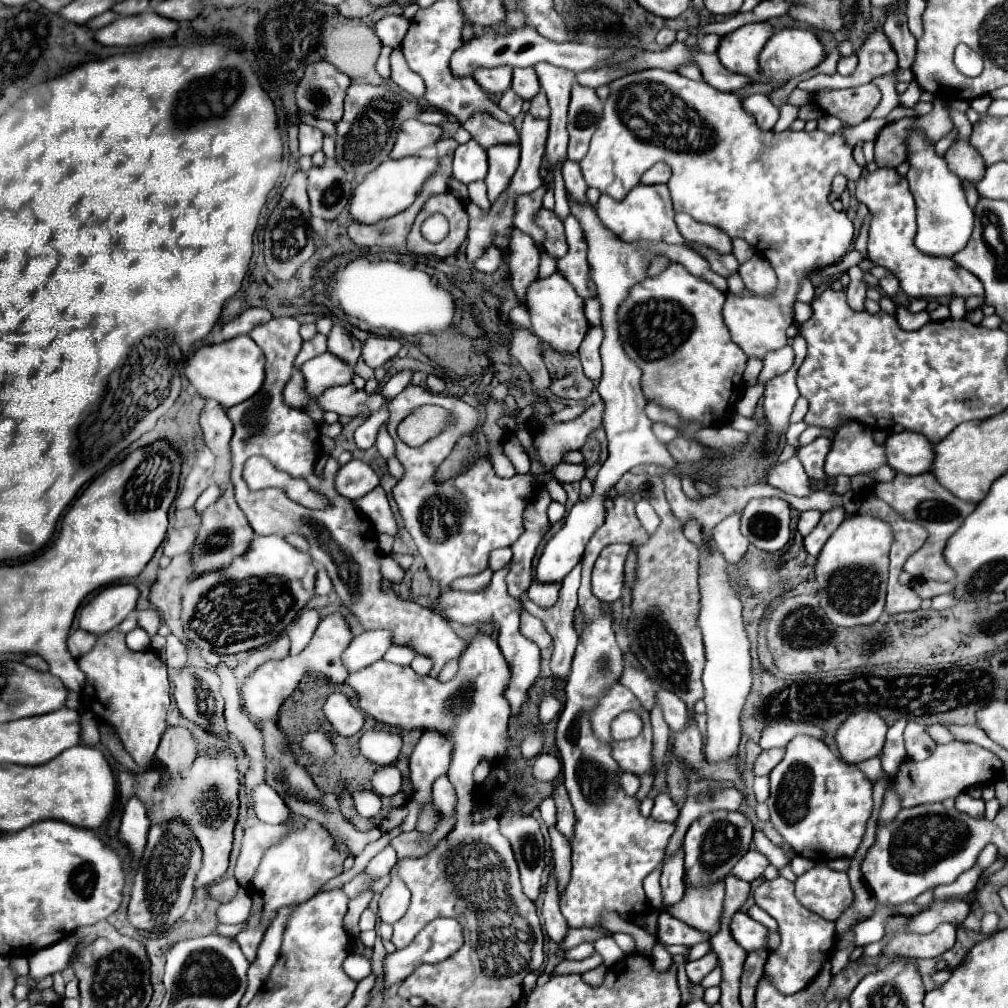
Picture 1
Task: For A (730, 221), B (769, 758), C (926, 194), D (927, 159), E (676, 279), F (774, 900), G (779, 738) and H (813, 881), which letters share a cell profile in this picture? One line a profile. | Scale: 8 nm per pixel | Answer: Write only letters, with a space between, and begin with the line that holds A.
A
B
C D
E
F
G
H

